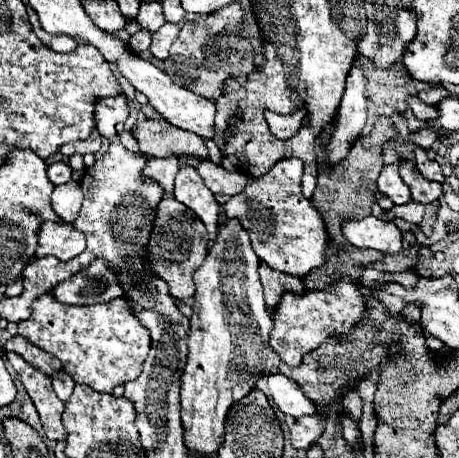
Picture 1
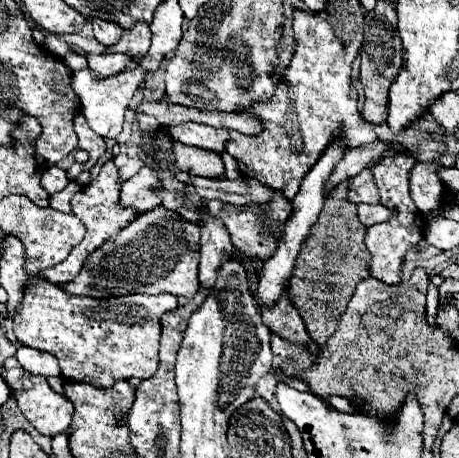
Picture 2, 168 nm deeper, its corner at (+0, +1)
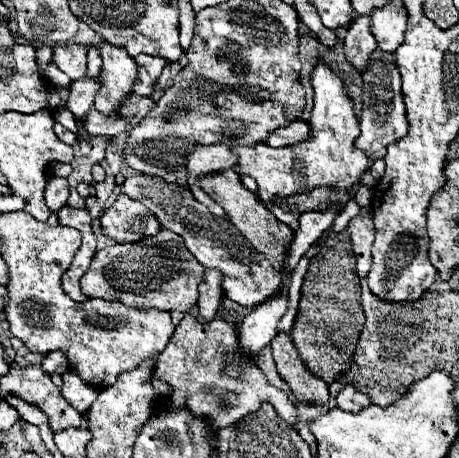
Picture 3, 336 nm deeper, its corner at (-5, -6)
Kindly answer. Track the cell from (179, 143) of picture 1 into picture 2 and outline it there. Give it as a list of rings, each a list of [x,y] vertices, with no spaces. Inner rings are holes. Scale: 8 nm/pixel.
[[[175,141],[173,145],[175,145],[173,147],[175,161],[181,171],[189,171],[191,175],[199,175],[207,179],[225,177],[225,167],[217,153],[209,153],[197,147],[187,147],[187,145],[181,145],[179,141]]]

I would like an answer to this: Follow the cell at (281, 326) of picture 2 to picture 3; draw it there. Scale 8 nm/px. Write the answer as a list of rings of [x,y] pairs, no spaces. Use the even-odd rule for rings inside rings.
[[[288,332],[276,334],[272,340],[272,352],[274,362],[278,366],[278,374],[288,382],[292,392],[300,402],[316,402],[326,404],[328,402],[328,386],[326,382],[316,376],[298,356],[298,350],[294,346],[294,340]]]

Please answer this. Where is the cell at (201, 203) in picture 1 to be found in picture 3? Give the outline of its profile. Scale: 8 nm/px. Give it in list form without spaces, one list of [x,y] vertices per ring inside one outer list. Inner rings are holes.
[[[206,268],[204,270],[204,282],[198,286],[200,298],[198,298],[198,308],[200,316],[204,320],[212,320],[216,316],[216,310],[224,298],[222,290],[222,272],[216,268]]]

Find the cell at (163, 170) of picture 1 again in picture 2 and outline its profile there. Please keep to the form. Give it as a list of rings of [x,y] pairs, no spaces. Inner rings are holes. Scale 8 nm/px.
[[[143,167],[137,175],[121,187],[121,205],[135,209],[137,215],[153,211],[161,205],[161,199],[153,193],[153,185],[159,185],[159,179],[151,167]]]

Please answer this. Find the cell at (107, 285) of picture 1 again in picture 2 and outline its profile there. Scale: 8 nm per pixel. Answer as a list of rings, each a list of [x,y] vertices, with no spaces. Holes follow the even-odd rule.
[[[157,207],[149,213],[143,213],[133,223],[129,223],[113,241],[105,241],[95,249],[81,273],[63,285],[71,295],[87,297],[123,297],[131,293],[171,293],[175,297],[195,297],[199,291],[197,265],[199,265],[199,227],[183,219],[181,215]]]

